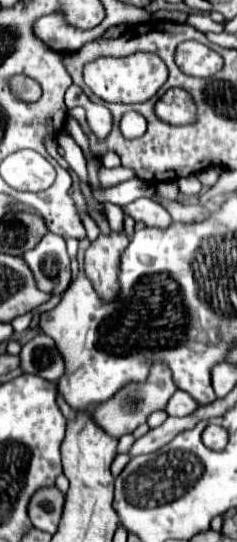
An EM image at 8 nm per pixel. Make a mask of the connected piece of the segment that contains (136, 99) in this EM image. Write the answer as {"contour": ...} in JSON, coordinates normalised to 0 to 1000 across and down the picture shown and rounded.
{"contour":[[[578,96],[536,105],[414,109],[354,127],[354,149],[447,190],[608,190],[700,153],[709,127],[658,100]]]}

